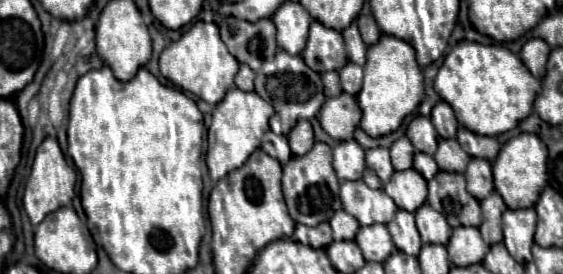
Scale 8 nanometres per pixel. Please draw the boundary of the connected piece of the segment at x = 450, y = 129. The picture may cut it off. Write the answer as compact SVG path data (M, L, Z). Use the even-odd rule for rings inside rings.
M439 102L433 112L431 112L431 120L435 122L435 130L441 138L455 138L457 134L457 118L451 110L451 106L447 106L447 102Z

